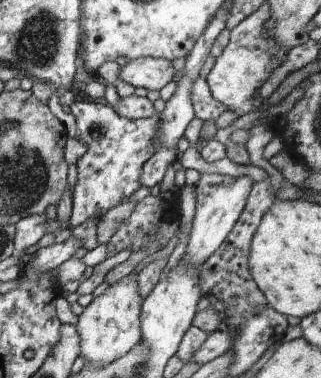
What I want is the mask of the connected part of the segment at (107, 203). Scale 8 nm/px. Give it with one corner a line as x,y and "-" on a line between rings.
74,101
70,111
76,119
76,141
81,140
85,145
84,155
76,161
77,179
72,193
72,213
70,213
70,227
74,229
78,225
94,218
97,221
110,210
124,201
128,201
133,193
140,189
140,176
142,166
154,153
153,147
158,141
153,141
154,132
158,131
161,113
154,113
148,119
126,119
118,115
110,104
94,103
94,101

